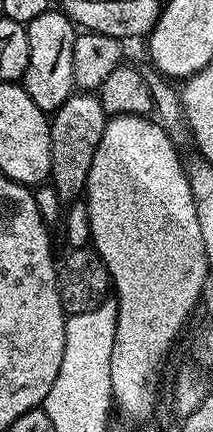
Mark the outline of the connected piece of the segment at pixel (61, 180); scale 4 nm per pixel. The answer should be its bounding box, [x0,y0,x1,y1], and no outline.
[50,93,106,201]

